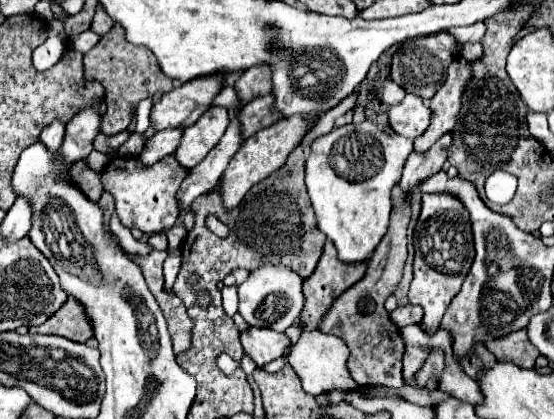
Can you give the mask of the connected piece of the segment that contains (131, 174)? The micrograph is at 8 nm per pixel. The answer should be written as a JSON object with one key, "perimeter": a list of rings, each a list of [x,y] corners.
{"perimeter":[[[167,155],[167,159],[161,159],[151,167],[139,167],[133,157],[115,157],[105,165],[101,173],[101,185],[113,195],[117,215],[127,229],[137,227],[143,233],[153,235],[167,231],[177,221],[179,203],[175,203],[175,191],[179,189],[183,175],[187,175],[187,171],[175,163],[173,155]]]}

